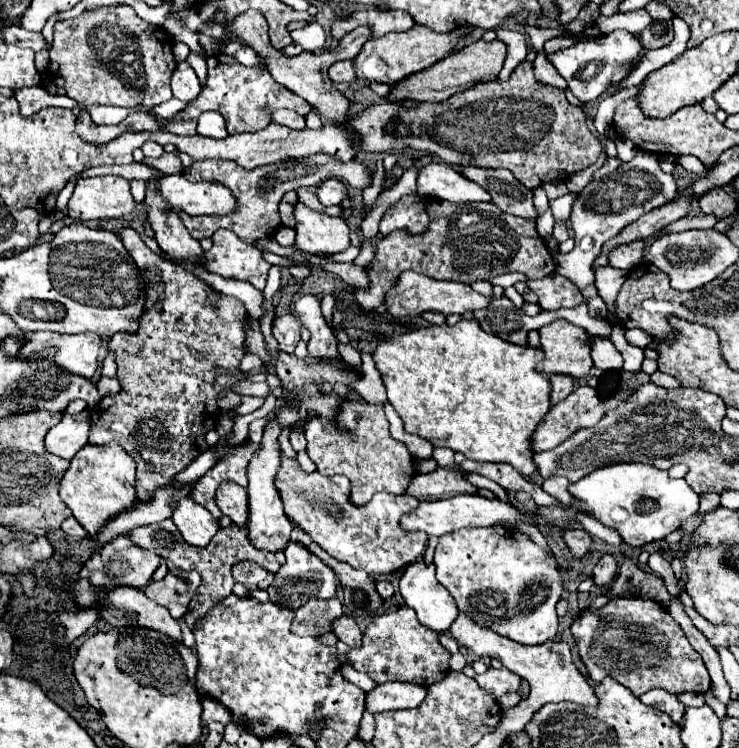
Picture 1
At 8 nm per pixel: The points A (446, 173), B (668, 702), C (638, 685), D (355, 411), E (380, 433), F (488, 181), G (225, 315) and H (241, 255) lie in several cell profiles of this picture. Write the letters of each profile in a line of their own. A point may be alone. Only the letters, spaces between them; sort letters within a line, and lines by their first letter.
A
B
C
D E
F
G
H

